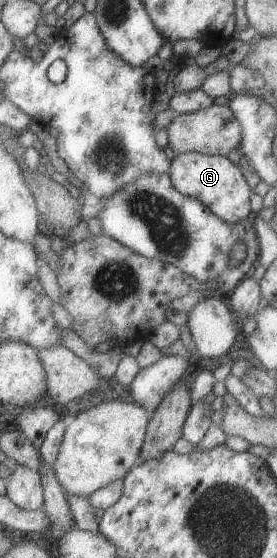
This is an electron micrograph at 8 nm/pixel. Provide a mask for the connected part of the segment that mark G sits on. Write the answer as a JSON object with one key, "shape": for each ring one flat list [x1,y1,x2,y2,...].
{"shape":[[192,151,178,153,169,163,168,176,172,186,181,195,205,204,214,215,226,223,237,223,252,216,248,201,251,188,248,187,238,165,234,165,225,156]]}

